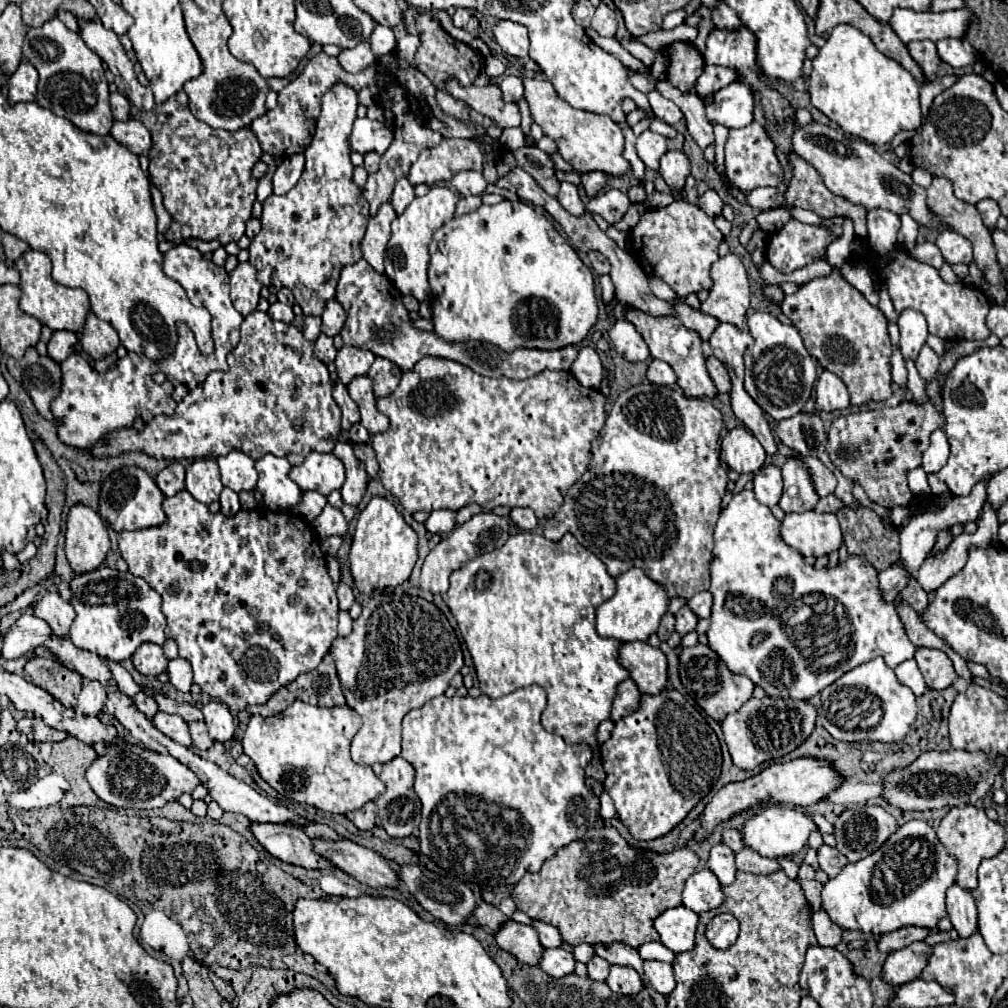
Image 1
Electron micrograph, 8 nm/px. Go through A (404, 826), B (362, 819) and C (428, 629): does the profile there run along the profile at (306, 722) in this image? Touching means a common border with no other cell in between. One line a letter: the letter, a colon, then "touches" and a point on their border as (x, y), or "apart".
A: touches (384, 785)
B: touches (362, 806)
C: touches (353, 737)

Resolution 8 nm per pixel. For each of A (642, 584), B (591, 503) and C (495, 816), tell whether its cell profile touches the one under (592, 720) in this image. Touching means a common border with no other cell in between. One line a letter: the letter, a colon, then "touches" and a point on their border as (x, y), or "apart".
A: touches (595, 617)
B: touches (583, 546)
C: touches (541, 713)

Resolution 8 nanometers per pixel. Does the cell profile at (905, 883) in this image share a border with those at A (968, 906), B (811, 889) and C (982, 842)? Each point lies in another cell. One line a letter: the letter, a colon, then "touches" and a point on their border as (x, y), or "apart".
A: touches (945, 898)
B: touches (821, 897)
C: touches (949, 854)

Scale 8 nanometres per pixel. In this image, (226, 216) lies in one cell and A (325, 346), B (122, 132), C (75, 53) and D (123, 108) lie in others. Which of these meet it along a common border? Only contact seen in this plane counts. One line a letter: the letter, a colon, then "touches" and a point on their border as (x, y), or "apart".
A: apart
B: touches (147, 130)
C: touches (91, 48)
D: touches (128, 101)

